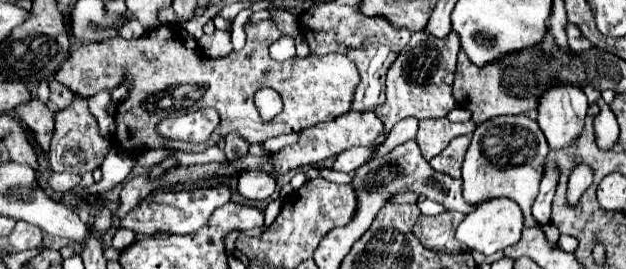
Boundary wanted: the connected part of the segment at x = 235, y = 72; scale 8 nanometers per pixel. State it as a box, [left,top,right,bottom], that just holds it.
[55,21,359,153]

